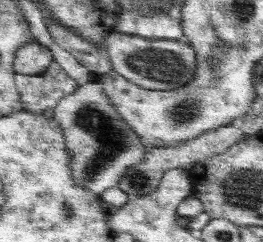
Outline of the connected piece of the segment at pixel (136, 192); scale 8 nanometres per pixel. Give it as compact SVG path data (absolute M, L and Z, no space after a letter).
M229 124L219 127L215 131L207 131L206 134L199 135L198 138L191 141L179 143L179 146L153 148L143 158L143 161L139 162L139 165L131 166L130 169L127 169L126 175L124 175L122 181L119 181L118 188L130 195L130 198L145 196L158 189L159 182L165 177L166 171L189 166L192 162L202 162L207 157L219 155L239 143L243 138L246 138L246 133L242 131L242 128L238 124Z

